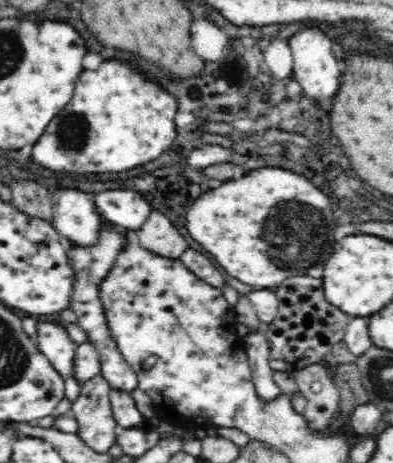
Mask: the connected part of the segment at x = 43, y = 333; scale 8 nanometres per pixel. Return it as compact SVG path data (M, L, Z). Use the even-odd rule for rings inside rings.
M39 320L34 342L38 350L63 377L74 374L77 343L70 339L62 324Z

